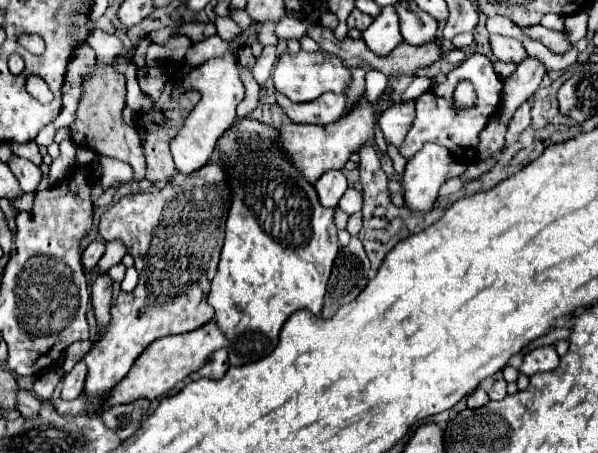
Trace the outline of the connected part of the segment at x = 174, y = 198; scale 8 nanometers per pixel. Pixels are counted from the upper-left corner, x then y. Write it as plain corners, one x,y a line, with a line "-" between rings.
216,160
216,162
212,162
212,164
206,164
204,168
200,168
198,172
192,172
192,174
174,174
174,176
170,178
170,182
168,182
162,190
148,192
148,194
146,194
146,192
140,192
140,194
124,196
124,198
120,198
120,202
116,202
116,206
112,206
110,210
104,212
104,216
100,218
100,234
102,234
102,238
104,238
104,240
120,238
120,240
128,246
128,252
130,252
130,254
134,256
134,260
136,260
134,266
136,266
136,270
138,270
138,274
140,274
140,282
138,282
138,286
136,286
132,292
120,292
120,294
118,294
118,300
116,300
116,304
114,304
112,310
110,310
110,318
112,318
112,320
110,320
110,324
108,324
104,336
102,336
100,342
96,342
94,348
84,356
84,362
86,362
86,366
88,366
86,396
88,396
88,400
90,400
92,404
100,404
100,402
106,398
106,394
110,392
110,388
116,386
116,384
128,374
128,370
132,368
134,360
144,352
144,348
146,348
150,342
154,342
154,340
158,340
158,338
162,338
162,336
186,334
186,332
198,330
198,328
202,328
204,324
208,324
208,322
214,318
214,308
208,306
206,296
208,296
208,292
210,292
210,282
212,282
212,278
214,278
214,274
216,274
216,266
218,266
218,260
220,260
220,250
222,250
222,242
224,242
226,218
228,218
226,172
224,172
224,164
220,164
220,160

